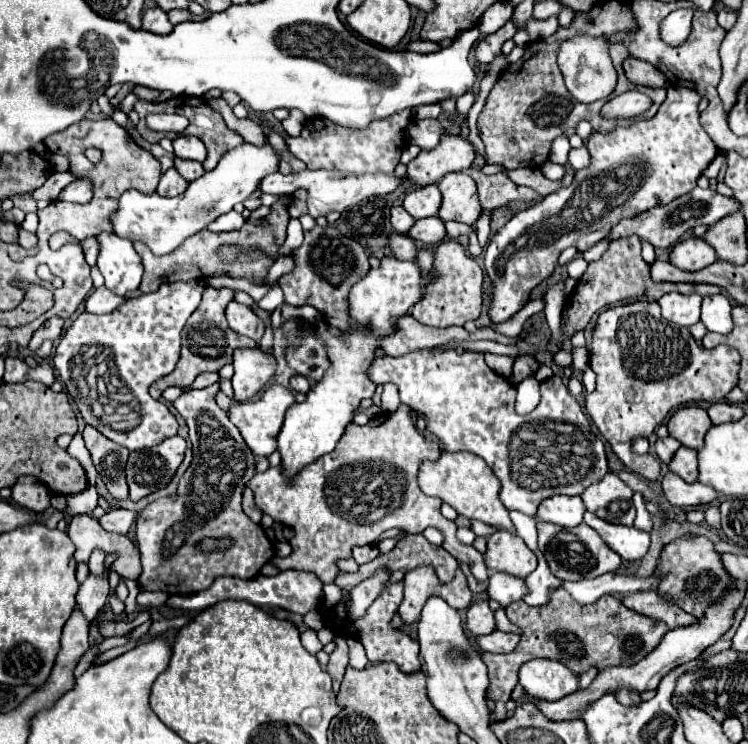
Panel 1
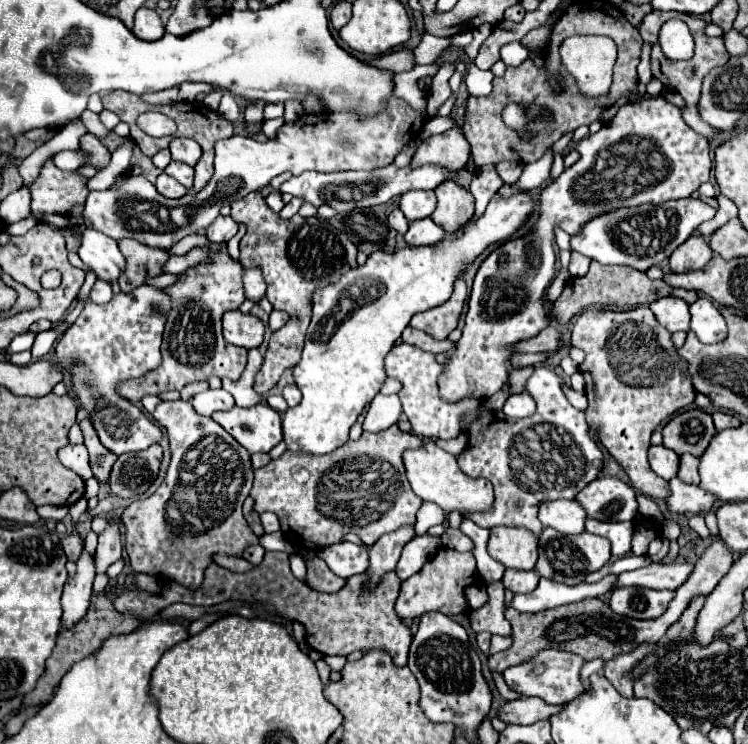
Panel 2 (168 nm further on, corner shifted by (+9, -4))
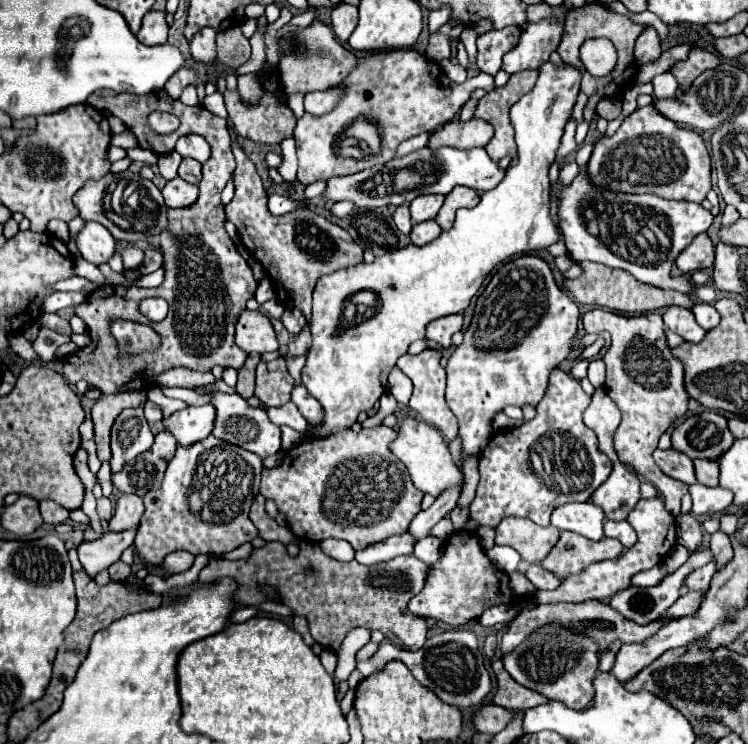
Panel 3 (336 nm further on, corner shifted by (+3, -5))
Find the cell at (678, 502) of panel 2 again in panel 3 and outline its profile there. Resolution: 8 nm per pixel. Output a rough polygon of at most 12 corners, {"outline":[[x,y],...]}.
{"outline":[[690,485],[694,517],[723,512],[732,503],[722,487]]}

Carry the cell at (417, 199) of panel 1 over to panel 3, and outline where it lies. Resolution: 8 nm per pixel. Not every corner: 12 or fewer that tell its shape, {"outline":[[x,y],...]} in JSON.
{"outline":[[420,195],[410,203],[412,223],[434,219],[442,195]]}

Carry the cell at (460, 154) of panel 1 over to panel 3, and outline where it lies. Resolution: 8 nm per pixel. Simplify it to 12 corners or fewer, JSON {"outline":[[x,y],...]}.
{"outline":[[452,119],[432,133],[428,147],[470,151],[486,147],[486,121]]}

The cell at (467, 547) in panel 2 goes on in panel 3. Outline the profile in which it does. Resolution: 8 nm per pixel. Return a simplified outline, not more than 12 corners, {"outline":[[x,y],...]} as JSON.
{"outline":[[480,527],[478,539],[484,551],[494,547],[494,529]]}

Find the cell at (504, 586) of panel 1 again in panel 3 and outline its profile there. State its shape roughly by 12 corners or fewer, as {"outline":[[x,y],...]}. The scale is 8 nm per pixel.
{"outline":[[538,563],[524,575],[536,589],[556,589],[562,583]]}

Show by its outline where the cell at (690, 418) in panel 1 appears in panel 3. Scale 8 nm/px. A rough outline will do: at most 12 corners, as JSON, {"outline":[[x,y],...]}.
{"outline":[[690,415],[672,447],[690,459],[718,459],[732,445],[726,419]]}

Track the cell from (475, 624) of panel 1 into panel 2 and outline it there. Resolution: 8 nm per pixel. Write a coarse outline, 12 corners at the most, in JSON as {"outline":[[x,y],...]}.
{"outline":[[488,584],[488,602],[470,612],[474,632],[508,636],[504,588]]}

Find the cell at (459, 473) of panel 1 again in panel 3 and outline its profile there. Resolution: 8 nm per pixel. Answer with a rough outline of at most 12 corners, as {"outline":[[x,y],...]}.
{"outline":[[414,417],[390,449],[422,493],[464,487],[448,443]]}

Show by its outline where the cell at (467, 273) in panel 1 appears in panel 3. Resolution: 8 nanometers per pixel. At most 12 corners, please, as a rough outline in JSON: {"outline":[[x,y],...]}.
{"outline":[[462,315],[434,319],[426,327],[426,337],[450,347],[450,339],[462,329]]}

